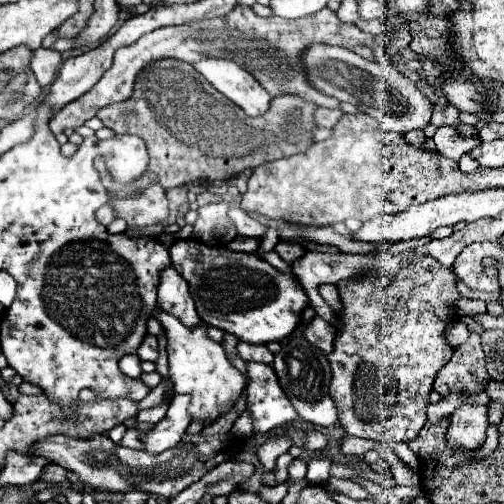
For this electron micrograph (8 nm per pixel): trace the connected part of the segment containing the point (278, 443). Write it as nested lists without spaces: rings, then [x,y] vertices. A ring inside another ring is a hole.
[[[276,437],[276,439],[270,439],[266,441],[260,449],[258,449],[258,457],[260,457],[260,463],[264,465],[266,471],[272,471],[274,469],[274,463],[276,459],[286,453],[290,449],[292,441],[288,437]]]

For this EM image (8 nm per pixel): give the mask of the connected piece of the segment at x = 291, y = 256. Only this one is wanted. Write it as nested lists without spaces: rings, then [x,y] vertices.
[[[278,243],[276,247],[274,247],[274,251],[286,261],[286,263],[292,263],[292,261],[296,261],[306,249],[304,247],[300,247],[300,245],[288,245],[288,243]]]

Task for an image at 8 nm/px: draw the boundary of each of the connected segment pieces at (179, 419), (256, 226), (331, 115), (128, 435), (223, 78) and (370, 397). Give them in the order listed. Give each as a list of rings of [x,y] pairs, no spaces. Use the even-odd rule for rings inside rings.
[[[190,395],[172,397],[166,417],[146,437],[142,437],[142,443],[146,445],[148,453],[162,453],[164,449],[170,449],[182,439],[184,431],[192,421],[188,405],[190,405]]]
[[[232,207],[232,209],[228,211],[228,215],[230,215],[230,219],[234,221],[234,225],[236,225],[236,229],[238,229],[240,235],[260,237],[260,235],[264,233],[264,225],[258,223],[256,219],[252,219],[250,215],[246,215],[240,207]]]
[[[320,107],[318,109],[318,113],[314,113],[314,117],[316,117],[316,123],[318,125],[322,125],[322,127],[334,127],[338,121],[340,121],[340,117],[342,117],[344,113],[342,111],[332,111],[332,109],[326,109],[326,107]]]
[[[128,429],[123,436],[120,445],[123,447],[131,448],[131,449],[142,449],[142,443],[139,439],[139,436],[137,433],[133,433],[133,431],[137,431],[135,429]]]
[[[204,57],[194,63],[194,69],[212,83],[222,95],[244,109],[246,115],[256,117],[268,109],[270,95],[244,67],[224,57]]]
[[[414,255],[410,259],[410,263],[406,267],[402,267],[402,269],[398,269],[398,273],[394,273],[394,275],[386,275],[386,271],[374,269],[374,271],[368,271],[364,275],[352,277],[352,279],[342,279],[342,281],[336,283],[336,287],[340,291],[342,309],[336,313],[336,321],[332,323],[334,329],[336,329],[336,339],[334,339],[334,349],[328,355],[328,361],[330,361],[330,367],[332,367],[330,391],[332,391],[332,397],[334,397],[336,405],[338,405],[338,409],[340,409],[340,423],[342,423],[344,431],[350,433],[350,435],[356,435],[356,437],[372,439],[372,441],[410,441],[410,439],[418,437],[420,429],[426,423],[426,405],[428,405],[428,395],[432,391],[432,383],[436,379],[436,373],[448,363],[448,359],[452,357],[452,351],[454,351],[446,341],[448,327],[452,327],[456,323],[454,321],[454,309],[456,309],[456,303],[460,299],[460,293],[456,289],[454,271],[446,269],[444,265],[440,265],[430,255]],[[382,277],[388,279],[386,285],[382,283]]]

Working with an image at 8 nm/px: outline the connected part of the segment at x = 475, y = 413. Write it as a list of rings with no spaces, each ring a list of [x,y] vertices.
[[[464,403],[452,413],[446,439],[450,445],[456,445],[460,449],[476,449],[486,439],[486,427],[488,427],[488,407]]]

